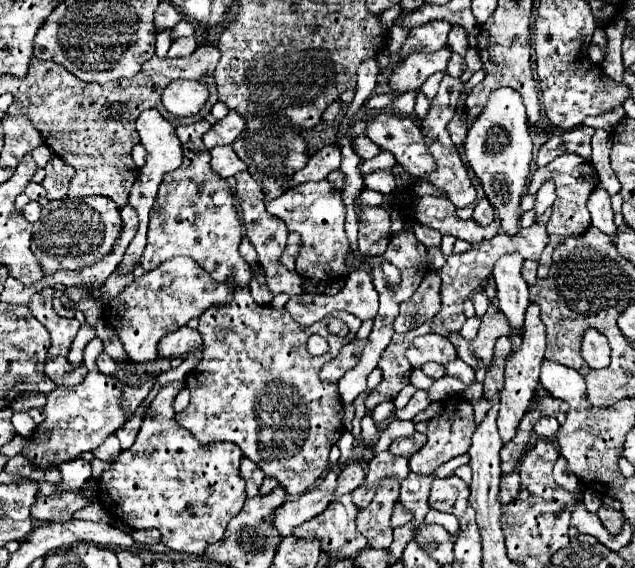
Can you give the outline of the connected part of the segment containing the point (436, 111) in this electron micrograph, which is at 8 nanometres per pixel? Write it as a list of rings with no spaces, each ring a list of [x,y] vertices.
[[[444,76],[442,82],[440,82],[440,88],[438,88],[438,94],[434,96],[432,104],[430,104],[430,110],[428,114],[418,120],[420,122],[420,130],[422,130],[422,136],[426,140],[426,146],[430,148],[430,154],[434,156],[434,162],[436,162],[436,170],[430,174],[430,182],[444,190],[448,194],[448,198],[454,202],[456,208],[464,208],[464,206],[470,206],[476,202],[476,188],[472,186],[472,182],[468,180],[468,172],[460,160],[460,154],[456,152],[452,140],[450,140],[450,134],[446,130],[448,122],[452,120],[454,116],[454,110],[456,110],[456,102],[458,102],[458,96],[460,96],[460,88],[462,88],[462,82],[458,78],[452,78],[452,76]]]

